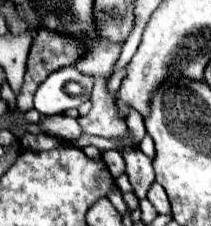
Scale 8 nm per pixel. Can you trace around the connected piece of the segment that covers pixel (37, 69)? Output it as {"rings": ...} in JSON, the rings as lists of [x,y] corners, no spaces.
{"rings":[[[39,30],[31,44],[25,84],[17,96],[17,108],[23,112],[31,110],[37,86],[51,72],[63,66],[71,66],[75,58],[79,58],[79,42],[71,42],[71,38],[59,38],[59,34],[47,34],[47,30]]]}

